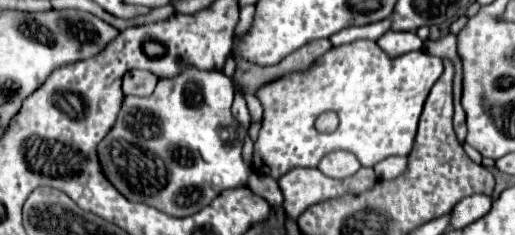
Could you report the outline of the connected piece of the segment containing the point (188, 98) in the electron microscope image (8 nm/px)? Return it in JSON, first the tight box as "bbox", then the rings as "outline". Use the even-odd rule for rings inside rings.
{"bbox":[96,66,250,218],"outline":[[[192,66],[182,68],[172,78],[160,78],[156,92],[148,98],[124,96],[122,116],[116,118],[112,130],[96,148],[106,180],[130,202],[148,204],[176,218],[200,212],[224,188],[246,186],[250,174],[242,160],[246,132],[230,112],[232,100],[234,86],[226,74],[218,70],[198,70]]]}

